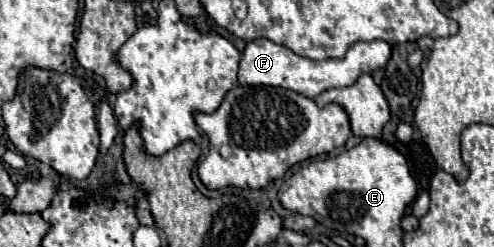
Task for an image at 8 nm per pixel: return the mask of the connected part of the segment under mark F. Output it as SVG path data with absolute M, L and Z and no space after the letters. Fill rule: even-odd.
M254 39L246 45L242 53L238 81L240 85L272 85L272 87L292 89L304 97L318 97L326 89L352 85L362 73L374 73L386 67L390 55L392 55L392 47L382 39L352 43L342 59L324 59L324 61L300 57L288 47L278 45L270 39Z

